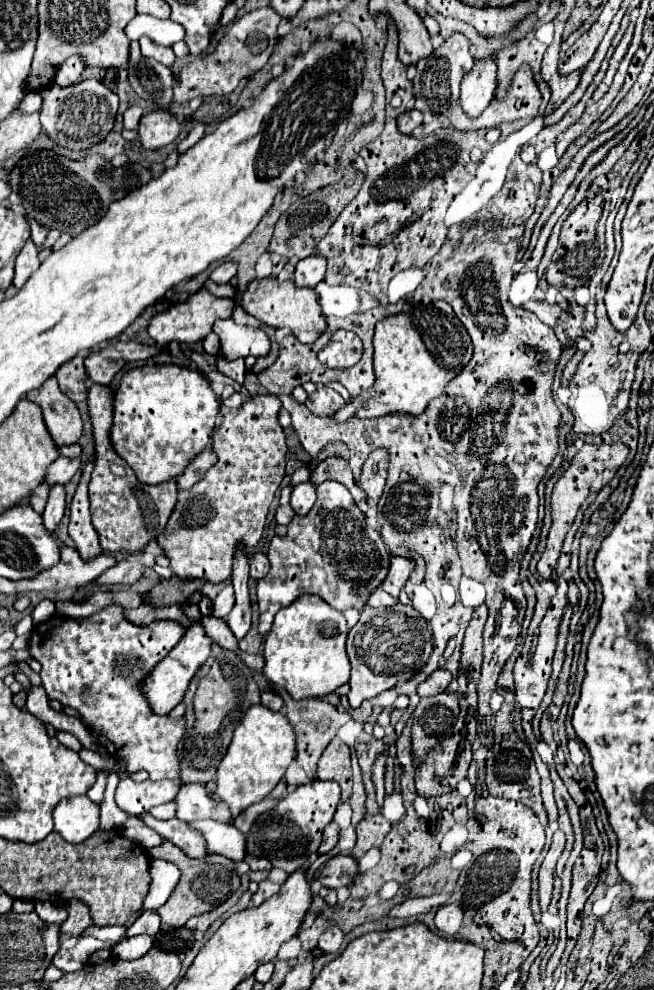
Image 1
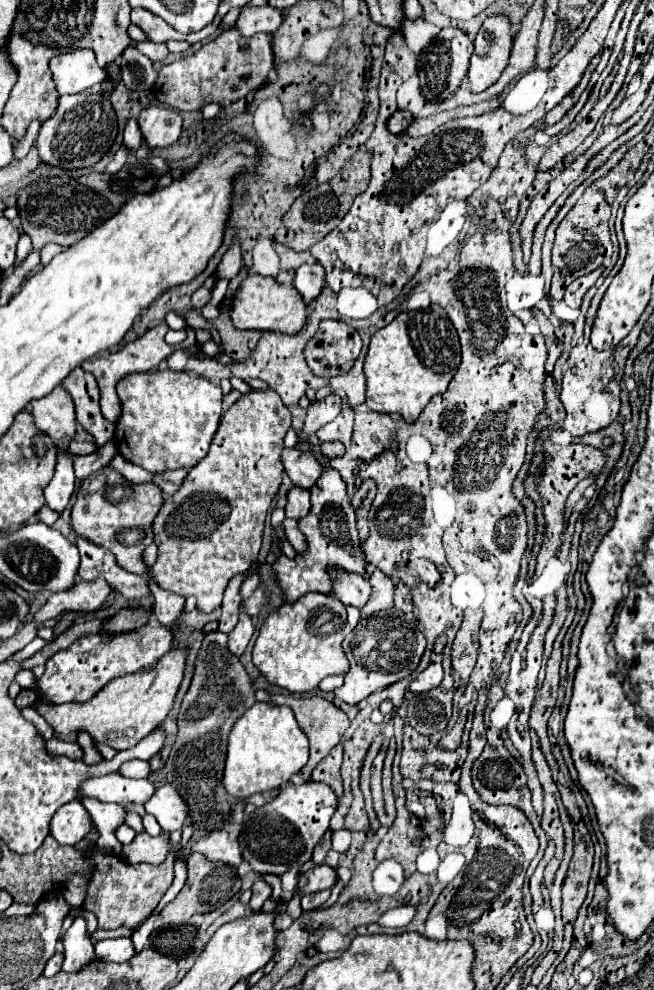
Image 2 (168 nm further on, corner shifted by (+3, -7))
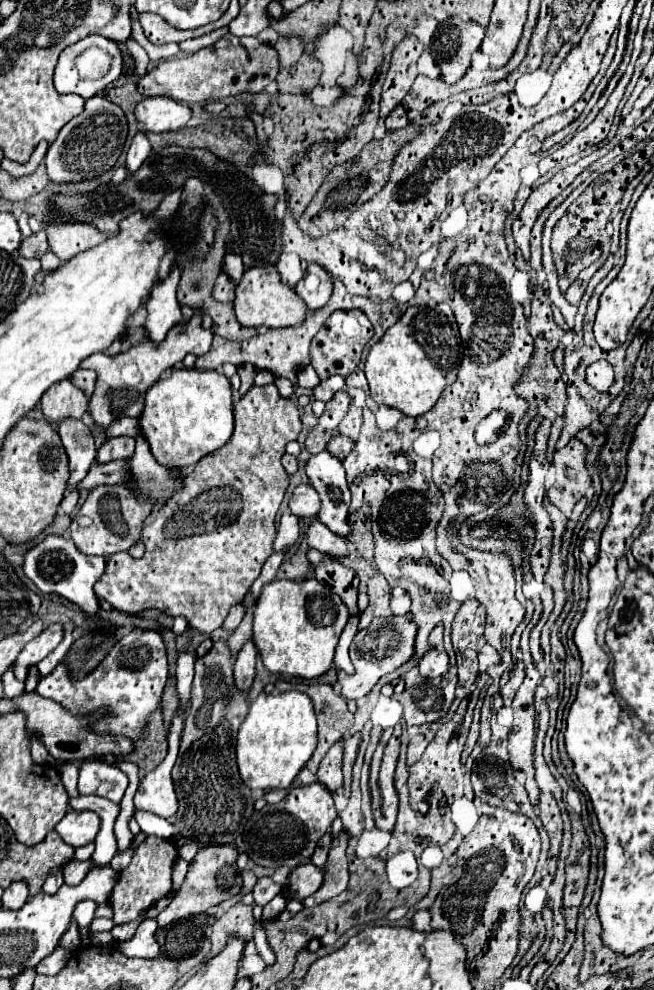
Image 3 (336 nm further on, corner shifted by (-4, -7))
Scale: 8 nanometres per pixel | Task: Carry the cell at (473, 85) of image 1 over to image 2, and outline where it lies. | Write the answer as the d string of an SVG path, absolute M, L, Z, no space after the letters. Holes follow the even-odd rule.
M506 15L486 17L482 29L476 35L476 49L470 59L470 89L480 93L494 85L508 65L512 51L510 19Z

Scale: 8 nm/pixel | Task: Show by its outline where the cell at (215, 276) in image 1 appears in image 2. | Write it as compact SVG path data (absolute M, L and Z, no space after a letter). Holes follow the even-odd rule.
M237 238L230 245L230 249L224 253L220 265L218 265L218 271L216 271L216 277L224 277L224 279L232 279L234 275L238 275L242 267L242 255L240 255L240 244Z

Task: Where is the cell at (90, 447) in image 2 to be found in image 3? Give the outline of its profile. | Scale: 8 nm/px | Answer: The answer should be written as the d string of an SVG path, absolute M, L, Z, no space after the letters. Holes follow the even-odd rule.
M123 417L115 423L111 423L105 431L107 439L113 439L117 435L131 435L131 437L137 437L139 435L139 425L137 425L137 419L129 419L129 417Z

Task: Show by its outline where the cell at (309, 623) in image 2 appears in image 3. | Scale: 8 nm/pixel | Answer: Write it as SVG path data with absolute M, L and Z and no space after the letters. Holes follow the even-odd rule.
M317 579L303 583L271 581L263 587L253 621L253 641L259 649L265 669L297 679L317 679L325 675L335 657L335 647L343 627L349 621L349 609L343 599L323 587Z

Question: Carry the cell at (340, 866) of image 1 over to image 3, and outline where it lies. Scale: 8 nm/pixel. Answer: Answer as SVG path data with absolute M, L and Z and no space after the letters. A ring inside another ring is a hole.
M313 863L299 865L289 875L289 897L303 901L305 897L313 895L325 881L325 871L315 867Z

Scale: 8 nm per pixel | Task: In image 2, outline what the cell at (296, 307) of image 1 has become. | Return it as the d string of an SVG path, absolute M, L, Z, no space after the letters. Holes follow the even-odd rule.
M248 275L234 299L232 299L232 309L230 317L236 329L258 329L258 331L282 331L282 333L298 333L300 327L306 323L306 305L300 301L296 289L292 285L280 285L272 277L262 277L262 275Z

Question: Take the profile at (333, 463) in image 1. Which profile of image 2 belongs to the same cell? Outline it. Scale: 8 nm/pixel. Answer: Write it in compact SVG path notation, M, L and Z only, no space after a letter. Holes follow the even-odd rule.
M284 449L282 465L284 465L286 475L292 479L292 483L298 487L306 487L306 489L314 485L322 469L322 465L314 459L312 453L300 451L300 449Z

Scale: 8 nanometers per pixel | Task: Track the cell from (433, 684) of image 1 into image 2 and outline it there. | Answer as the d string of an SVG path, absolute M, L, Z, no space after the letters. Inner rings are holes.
M430 663L412 683L410 683L410 689L414 693L424 693L436 685L440 685L442 681L442 665L440 663Z

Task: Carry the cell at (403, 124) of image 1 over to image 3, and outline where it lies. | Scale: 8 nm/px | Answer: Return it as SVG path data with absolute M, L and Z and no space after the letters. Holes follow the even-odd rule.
M399 105L399 107L395 107L391 113L389 113L389 117L385 119L385 125L387 125L387 129L401 129L401 127L407 127L409 125L409 119L407 119L407 109L403 107L403 105Z

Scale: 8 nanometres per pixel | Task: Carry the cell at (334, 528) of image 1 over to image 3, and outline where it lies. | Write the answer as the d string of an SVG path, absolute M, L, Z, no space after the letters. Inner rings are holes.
M321 451L317 455L311 455L311 459L305 465L305 473L321 499L317 521L327 525L335 535L349 539L351 537L351 525L349 525L351 491L345 481L343 463L335 459L331 453Z

